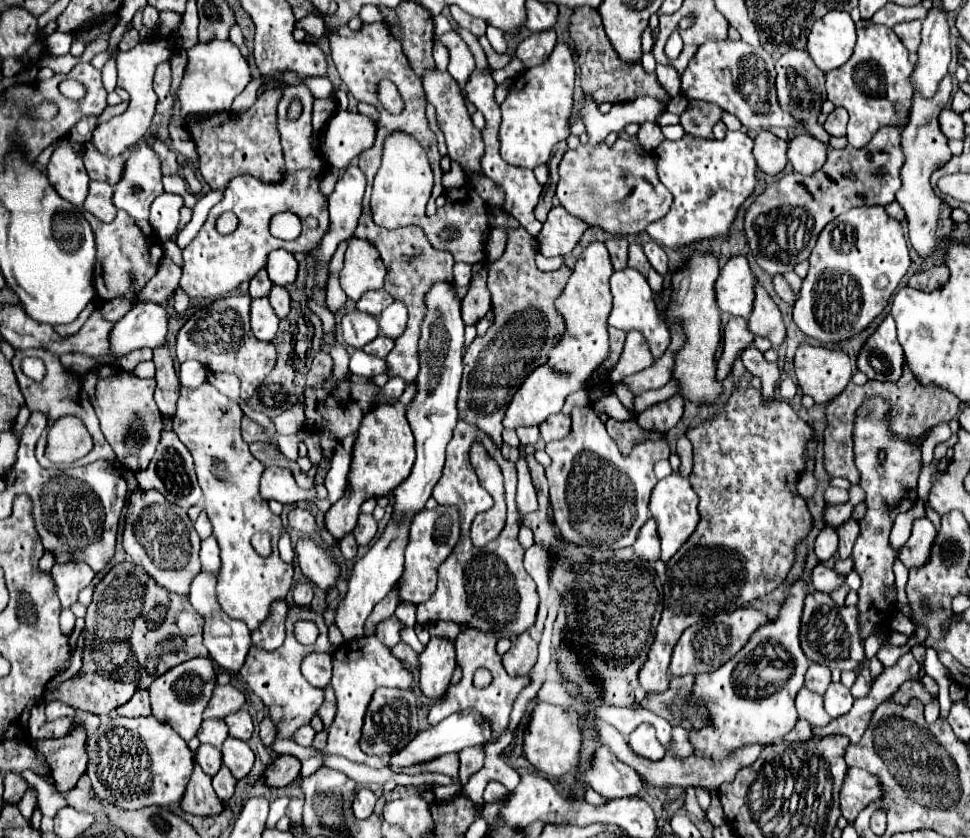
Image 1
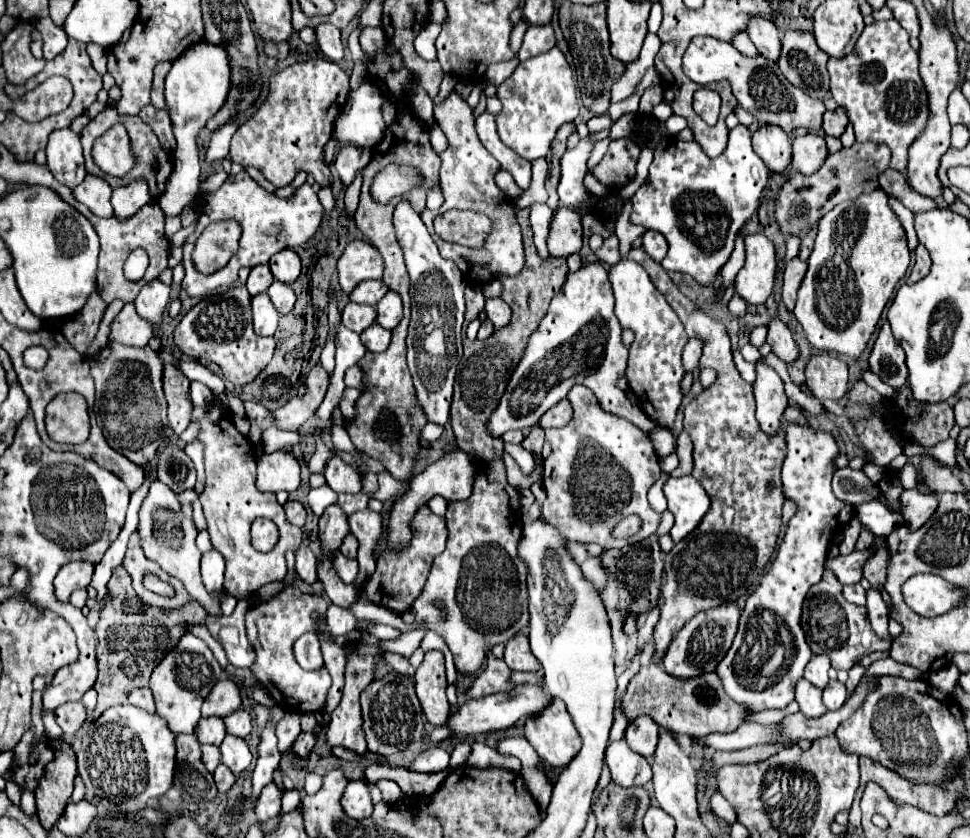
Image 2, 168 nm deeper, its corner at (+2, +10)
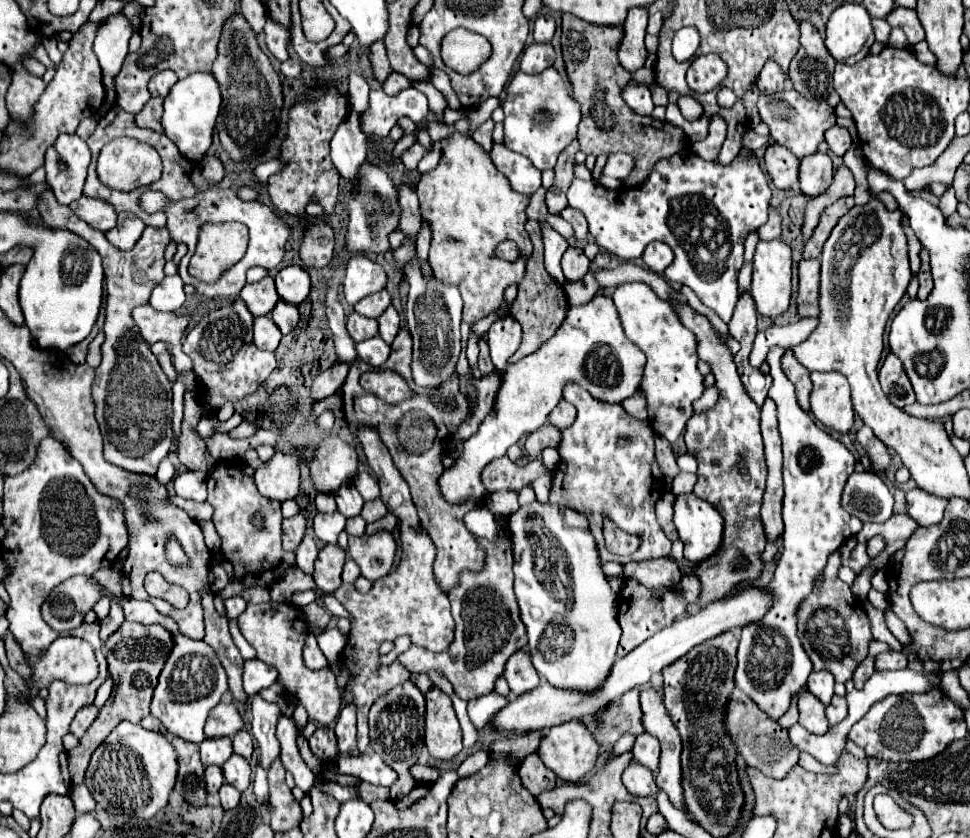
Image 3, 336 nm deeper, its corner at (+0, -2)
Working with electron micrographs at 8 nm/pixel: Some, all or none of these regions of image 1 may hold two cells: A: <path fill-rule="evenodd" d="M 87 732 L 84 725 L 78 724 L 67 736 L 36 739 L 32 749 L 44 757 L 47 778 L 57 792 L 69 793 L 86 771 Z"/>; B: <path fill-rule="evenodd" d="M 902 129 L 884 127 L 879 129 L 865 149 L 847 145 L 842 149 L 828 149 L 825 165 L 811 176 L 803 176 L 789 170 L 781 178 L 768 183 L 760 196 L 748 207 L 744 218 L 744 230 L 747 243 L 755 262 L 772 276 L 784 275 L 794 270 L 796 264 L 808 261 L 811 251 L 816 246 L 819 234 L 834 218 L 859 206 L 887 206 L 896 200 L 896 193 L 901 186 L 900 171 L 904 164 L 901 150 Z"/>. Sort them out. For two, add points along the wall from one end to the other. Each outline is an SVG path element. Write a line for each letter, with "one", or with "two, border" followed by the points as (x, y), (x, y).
A: one
B: one

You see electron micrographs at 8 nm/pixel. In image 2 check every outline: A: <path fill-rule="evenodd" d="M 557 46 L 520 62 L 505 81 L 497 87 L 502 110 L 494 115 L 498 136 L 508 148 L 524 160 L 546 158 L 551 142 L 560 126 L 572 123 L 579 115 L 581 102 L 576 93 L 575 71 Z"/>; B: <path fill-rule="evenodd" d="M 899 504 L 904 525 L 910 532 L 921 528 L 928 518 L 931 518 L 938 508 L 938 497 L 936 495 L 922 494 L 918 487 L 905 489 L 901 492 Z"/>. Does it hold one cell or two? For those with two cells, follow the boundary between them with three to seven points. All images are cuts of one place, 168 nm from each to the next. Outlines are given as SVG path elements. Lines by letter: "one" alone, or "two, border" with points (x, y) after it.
A: one
B: one

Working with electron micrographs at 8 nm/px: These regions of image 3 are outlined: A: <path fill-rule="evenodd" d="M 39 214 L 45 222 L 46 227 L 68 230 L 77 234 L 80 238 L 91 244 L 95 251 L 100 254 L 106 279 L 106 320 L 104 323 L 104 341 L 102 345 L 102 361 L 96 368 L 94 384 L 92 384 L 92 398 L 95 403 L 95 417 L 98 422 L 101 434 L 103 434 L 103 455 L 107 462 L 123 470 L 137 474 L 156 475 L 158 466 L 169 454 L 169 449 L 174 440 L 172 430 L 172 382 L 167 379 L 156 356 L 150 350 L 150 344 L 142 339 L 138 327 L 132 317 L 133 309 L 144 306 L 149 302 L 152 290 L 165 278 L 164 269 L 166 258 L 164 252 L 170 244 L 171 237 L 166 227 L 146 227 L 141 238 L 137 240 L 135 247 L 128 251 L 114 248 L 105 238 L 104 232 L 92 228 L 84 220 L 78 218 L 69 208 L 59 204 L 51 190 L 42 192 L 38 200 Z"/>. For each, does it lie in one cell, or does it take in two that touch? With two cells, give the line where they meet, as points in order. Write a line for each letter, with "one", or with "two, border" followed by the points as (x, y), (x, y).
A: one

